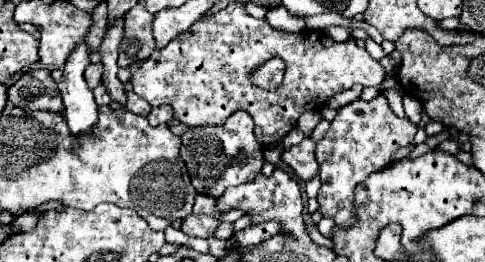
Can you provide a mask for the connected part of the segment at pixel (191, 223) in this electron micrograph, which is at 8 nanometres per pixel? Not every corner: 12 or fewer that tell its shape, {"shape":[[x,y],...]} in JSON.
{"shape":[[191,213],[181,231],[193,237],[211,237],[219,221],[213,215]]}

